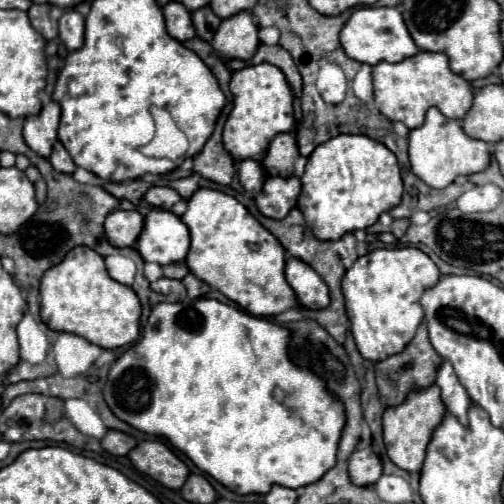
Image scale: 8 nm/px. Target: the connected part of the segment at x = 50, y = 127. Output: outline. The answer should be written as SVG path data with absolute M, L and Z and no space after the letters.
M48 102L38 116L30 116L24 122L24 140L26 144L42 158L48 158L58 140L60 124L60 106Z

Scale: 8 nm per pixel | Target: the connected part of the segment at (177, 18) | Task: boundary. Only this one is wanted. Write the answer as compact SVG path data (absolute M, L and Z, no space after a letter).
M180 2L166 4L162 8L162 12L164 12L164 20L166 20L166 30L172 38L186 42L196 36L194 26L192 26L192 16Z

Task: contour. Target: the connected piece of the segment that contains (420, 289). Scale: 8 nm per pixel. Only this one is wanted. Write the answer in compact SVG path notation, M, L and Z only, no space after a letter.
M380 248L366 256L360 256L350 270L346 270L342 278L342 292L346 298L346 314L352 324L352 334L360 354L366 360L378 362L396 352L402 352L408 340L412 340L416 328L424 318L424 310L420 306L420 296L436 286L440 280L440 272L436 264L418 248Z

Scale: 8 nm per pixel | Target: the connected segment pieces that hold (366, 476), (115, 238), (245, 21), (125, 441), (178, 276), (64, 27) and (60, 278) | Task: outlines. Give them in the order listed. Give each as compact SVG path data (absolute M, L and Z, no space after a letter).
M370 446L360 448L350 456L348 474L350 474L352 484L356 484L356 486L372 486L382 476L380 458L374 454L374 450Z
M116 210L108 214L108 220L104 222L108 242L116 248L130 248L136 246L138 236L144 230L144 218L140 212L132 210Z
M240 12L224 20L212 40L212 48L224 58L250 60L260 46L258 26L252 20L250 12Z
M108 430L108 436L102 440L102 448L114 456L128 456L136 446L138 444L132 436L118 430Z
M176 262L176 264L168 264L162 268L166 278L174 278L174 280L184 280L184 276L190 272L186 262Z
M66 10L62 18L58 20L60 24L60 40L68 50L78 50L84 42L84 18L76 10Z
M88 246L72 248L60 264L44 272L40 284L40 316L48 324L48 328L84 336L88 342L100 348L120 348L132 344L140 334L140 300L136 292L130 286L112 280L106 272L104 258Z

